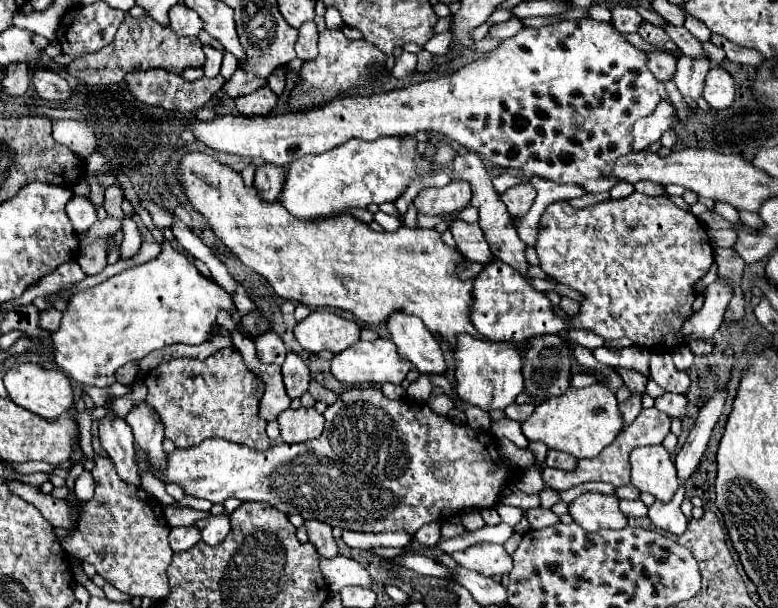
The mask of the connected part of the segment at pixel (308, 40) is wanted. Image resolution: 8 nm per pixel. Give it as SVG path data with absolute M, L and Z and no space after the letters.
M313 21L303 23L303 27L299 29L299 39L297 39L297 57L303 61L315 59L317 57L317 27Z

